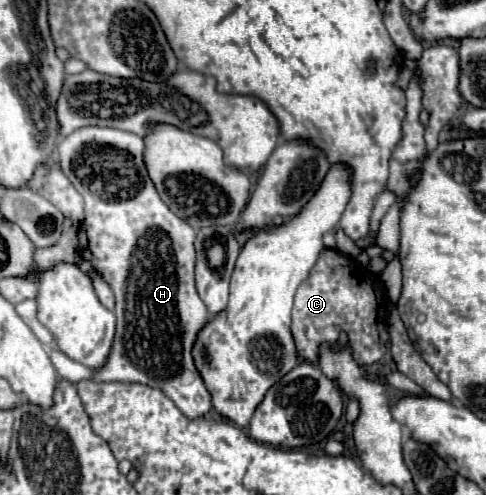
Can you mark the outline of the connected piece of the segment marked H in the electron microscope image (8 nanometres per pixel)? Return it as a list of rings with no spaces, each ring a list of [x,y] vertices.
[[[108,127],[76,129],[72,135],[64,137],[58,145],[58,165],[62,173],[70,179],[74,189],[78,189],[78,193],[84,197],[86,217],[78,233],[82,245],[82,257],[92,263],[92,267],[102,275],[102,279],[114,291],[116,297],[114,313],[118,323],[116,323],[112,353],[108,357],[108,363],[102,369],[92,371],[68,359],[64,353],[56,349],[50,353],[50,359],[58,375],[62,379],[70,379],[72,383],[78,383],[82,379],[96,379],[96,381],[142,383],[142,385],[162,389],[188,419],[198,419],[210,413],[212,397],[192,359],[192,347],[198,337],[198,329],[202,329],[202,325],[210,321],[210,313],[202,303],[202,299],[198,297],[196,281],[194,281],[196,231],[188,227],[186,221],[176,217],[158,197],[158,191],[154,189],[150,175],[146,173],[144,151],[146,151],[146,143],[140,135],[126,133],[120,129],[108,129]]]

